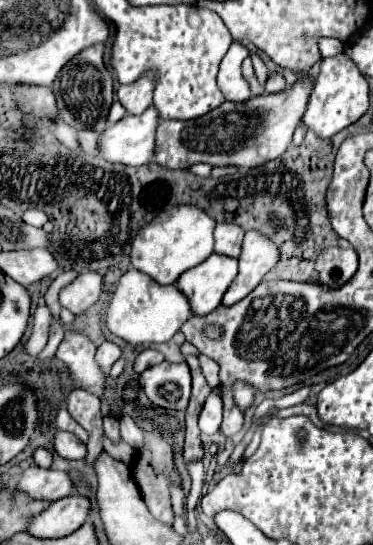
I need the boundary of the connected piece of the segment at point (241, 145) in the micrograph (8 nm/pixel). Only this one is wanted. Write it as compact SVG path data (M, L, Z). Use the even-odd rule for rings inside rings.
M302 75L294 85L278 93L262 93L244 103L224 101L216 111L188 121L162 121L156 133L154 161L168 169L186 169L192 163L208 163L212 167L244 167L254 169L278 159L292 145L292 133L300 125L306 111L314 81Z

